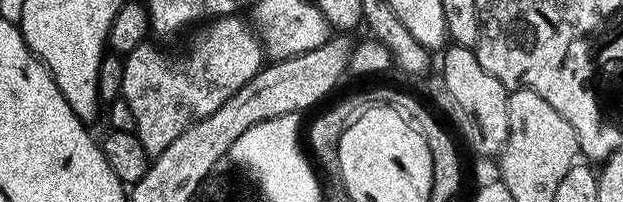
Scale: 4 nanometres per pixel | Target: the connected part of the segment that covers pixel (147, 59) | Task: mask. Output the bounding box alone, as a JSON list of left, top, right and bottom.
[120,16,264,156]

